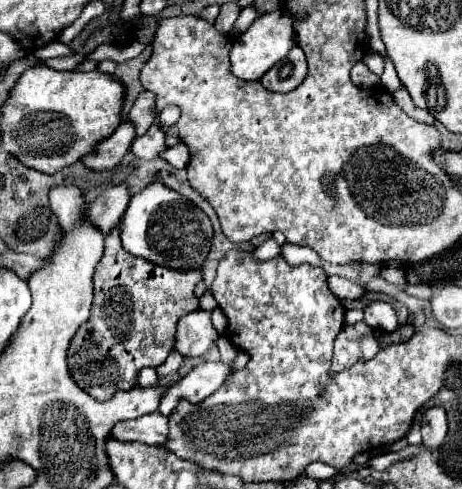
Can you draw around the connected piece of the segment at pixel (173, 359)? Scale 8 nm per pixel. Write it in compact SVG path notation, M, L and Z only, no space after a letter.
M171 351L171 353L169 353L169 357L167 357L167 361L165 361L161 367L157 367L157 375L159 375L159 377L165 377L165 375L175 373L175 371L183 365L183 361L185 361L185 357L183 357L181 353Z

